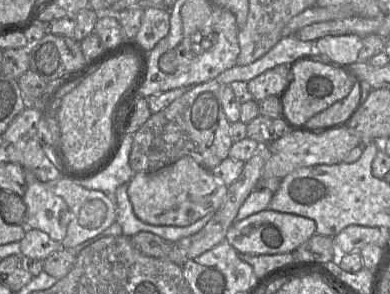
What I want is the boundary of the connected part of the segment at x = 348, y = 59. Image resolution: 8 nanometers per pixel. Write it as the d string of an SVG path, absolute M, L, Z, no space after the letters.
M356 34L332 35L315 41L316 52L327 59L340 64L352 64L358 61L363 37Z

